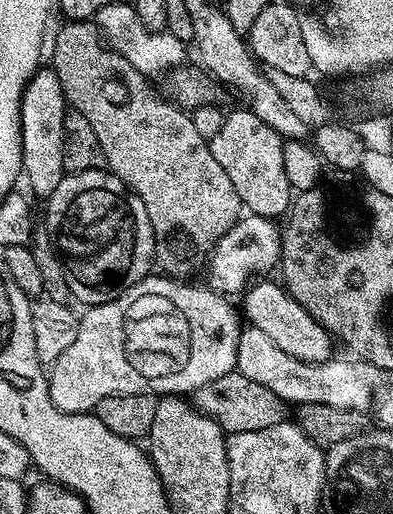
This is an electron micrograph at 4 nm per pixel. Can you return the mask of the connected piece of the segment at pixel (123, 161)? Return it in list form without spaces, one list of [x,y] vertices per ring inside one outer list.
[[[68,21],[63,24],[65,27],[56,35],[56,40],[51,40],[50,51],[52,47],[52,63],[50,70],[58,77],[58,81],[62,81],[62,93],[64,94],[64,102],[71,110],[82,113],[82,117],[86,117],[86,121],[90,121],[90,126],[94,129],[94,133],[98,137],[98,142],[102,145],[102,153],[104,154],[104,162],[107,170],[113,175],[118,176],[123,183],[128,186],[129,191],[142,201],[142,205],[146,205],[146,217],[150,217],[150,225],[155,237],[156,256],[155,262],[158,264],[159,270],[168,277],[188,277],[192,270],[196,267],[196,262],[207,256],[212,248],[216,246],[216,242],[232,226],[242,215],[242,204],[238,193],[234,193],[234,185],[230,185],[230,177],[226,177],[226,172],[222,170],[222,165],[218,165],[218,161],[214,161],[214,153],[212,152],[209,140],[198,135],[197,129],[194,129],[194,121],[191,114],[185,108],[176,106],[171,99],[167,97],[159,97],[155,89],[151,87],[149,76],[138,73],[138,69],[134,69],[134,65],[130,65],[130,61],[126,61],[126,57],[122,57],[118,52],[113,51],[107,46],[97,29],[95,22],[92,21]]]

